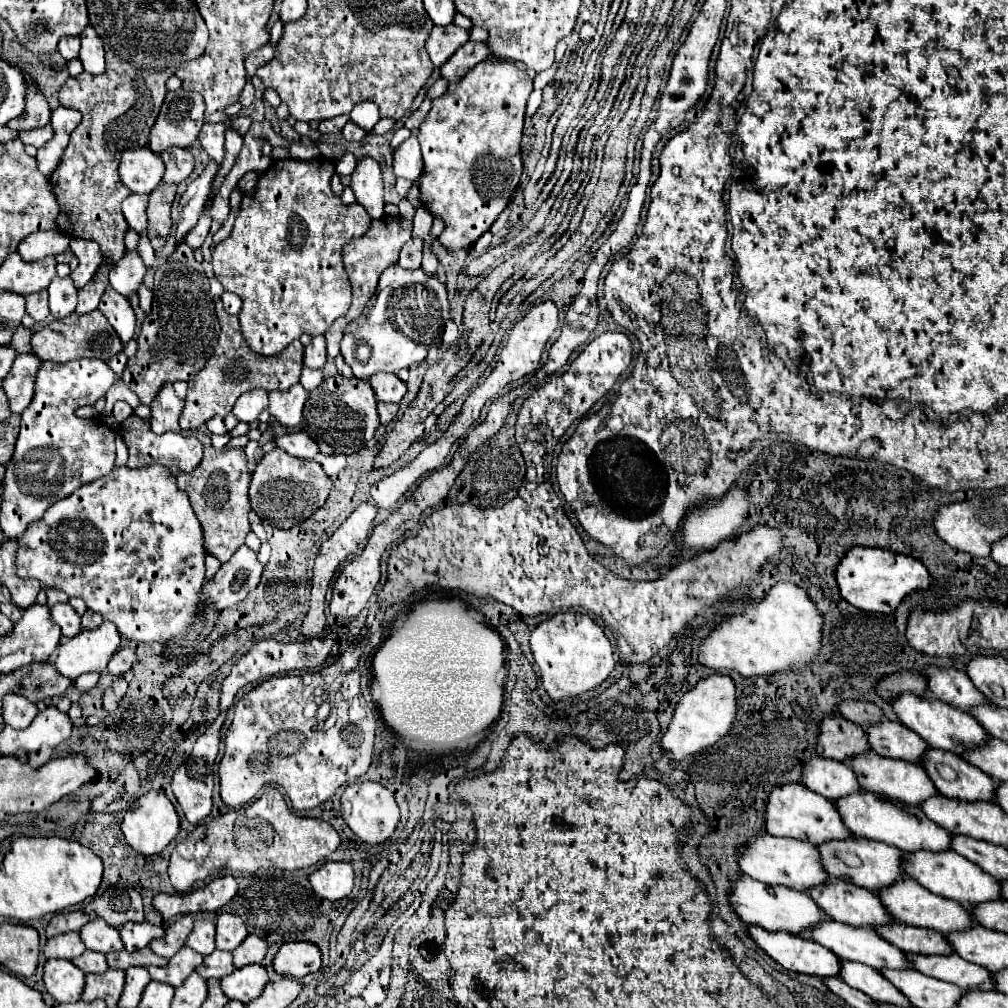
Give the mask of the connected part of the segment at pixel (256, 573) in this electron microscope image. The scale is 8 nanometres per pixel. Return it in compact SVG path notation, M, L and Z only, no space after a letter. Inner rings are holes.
M240 546L234 556L220 566L216 576L204 586L204 602L212 602L216 610L224 610L244 600L264 574L264 564L248 546Z

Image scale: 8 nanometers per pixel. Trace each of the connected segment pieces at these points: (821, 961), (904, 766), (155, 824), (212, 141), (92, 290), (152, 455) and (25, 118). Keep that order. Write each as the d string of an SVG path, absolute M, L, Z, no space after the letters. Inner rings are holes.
M748 926L748 932L750 932L752 940L770 958L774 958L778 964L782 964L786 970L802 972L802 974L810 974L810 976L818 976L818 978L838 978L840 976L840 970L842 970L840 958L836 954L832 954L828 948L816 944L814 940L792 938L792 934L768 934L766 930L760 930L758 926Z
M868 752L868 754L860 754L860 756L852 758L850 766L856 772L858 782L860 782L860 786L864 786L864 790L874 792L888 800L900 800L902 804L908 804L908 806L920 806L924 800L940 794L936 790L934 782L924 772L924 768L912 766L908 762L896 762L894 758L884 758L876 752Z
M150 790L144 796L140 796L136 800L136 804L126 812L124 820L122 820L122 832L126 836L126 842L140 854L152 856L152 854L160 854L178 834L180 830L180 818L176 814L174 804L168 800L168 796L164 792L158 790Z
M204 124L198 136L202 148L218 162L222 162L224 158L224 130L224 124Z
M104 256L102 264L98 266L96 274L92 276L92 280L78 292L78 306L76 306L76 312L80 314L86 314L86 312L92 312L98 308L98 302L102 298L102 294L106 292L108 288L108 274L110 270L114 268L114 260L110 260L108 256Z
M136 414L128 416L122 422L120 434L122 434L122 438L128 446L128 452L130 452L130 458L128 458L130 468L142 468L142 466L148 466L148 464L166 464L168 468L174 468L176 462L184 460L184 470L190 472L202 460L202 446L194 436L182 436L182 434L170 434L170 432L158 436L150 430L150 424L144 418L136 416Z
M30 78L26 80L26 108L24 108L24 114L20 114L18 118L10 120L8 126L12 130L30 130L36 128L36 126L46 126L50 124L50 104L48 100L40 94L38 86L36 86L36 80Z

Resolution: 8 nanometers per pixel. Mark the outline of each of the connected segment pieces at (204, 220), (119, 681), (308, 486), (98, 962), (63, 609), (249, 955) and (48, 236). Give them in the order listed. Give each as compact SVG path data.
M204 208L204 212L202 212L202 216L200 216L198 224L196 224L188 234L186 234L184 242L188 242L188 246L190 246L190 248L200 248L200 246L202 246L202 242L204 242L204 238L206 238L206 236L208 236L208 232L210 232L210 224L212 224L210 210L208 210L208 208Z
M116 678L116 680L112 682L112 686L104 692L104 698L102 698L106 712L114 712L114 710L118 708L120 700L122 700L124 694L126 694L126 688L128 688L128 682L126 682L124 678Z
M276 448L264 454L264 458L252 474L250 504L252 510L260 516L260 520L274 528L292 528L294 524L310 526L312 514L326 502L330 488L332 482L318 462L294 458Z
M86 950L82 956L78 956L78 958L74 958L72 960L82 972L98 972L98 974L102 974L102 972L106 972L108 970L108 964L106 964L106 956L102 954L102 952L90 952L90 950Z
M68 602L52 606L52 620L62 628L62 634L68 636L68 638L72 638L72 636L82 632L80 616L76 614L76 610Z
M250 934L232 954L234 954L236 968L242 968L248 964L260 964L264 960L266 952L268 952L268 944L262 938L258 938L256 934Z
M48 230L48 232L34 232L28 234L28 238L24 238L18 246L18 254L32 262L32 260L40 260L44 256L50 254L60 254L68 248L68 234L64 234L62 230Z

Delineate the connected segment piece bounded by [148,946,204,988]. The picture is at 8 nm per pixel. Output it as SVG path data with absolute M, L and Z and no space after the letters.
M184 946L172 960L168 960L168 964L164 968L156 968L156 966L150 966L148 972L152 976L152 980L160 980L160 982L168 982L172 984L174 988L182 986L184 980L188 978L188 974L192 974L200 962L204 962L204 956L194 952L192 948Z

